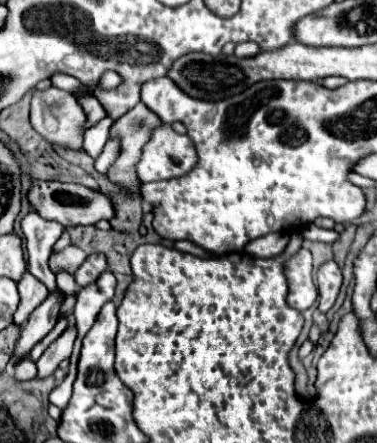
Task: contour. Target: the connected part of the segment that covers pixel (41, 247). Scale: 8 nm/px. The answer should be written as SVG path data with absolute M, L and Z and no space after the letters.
M30 211L20 225L28 247L28 271L38 281L42 281L50 293L56 293L56 277L48 267L48 257L52 253L52 245L58 241L64 227L56 221L42 219L34 211Z

